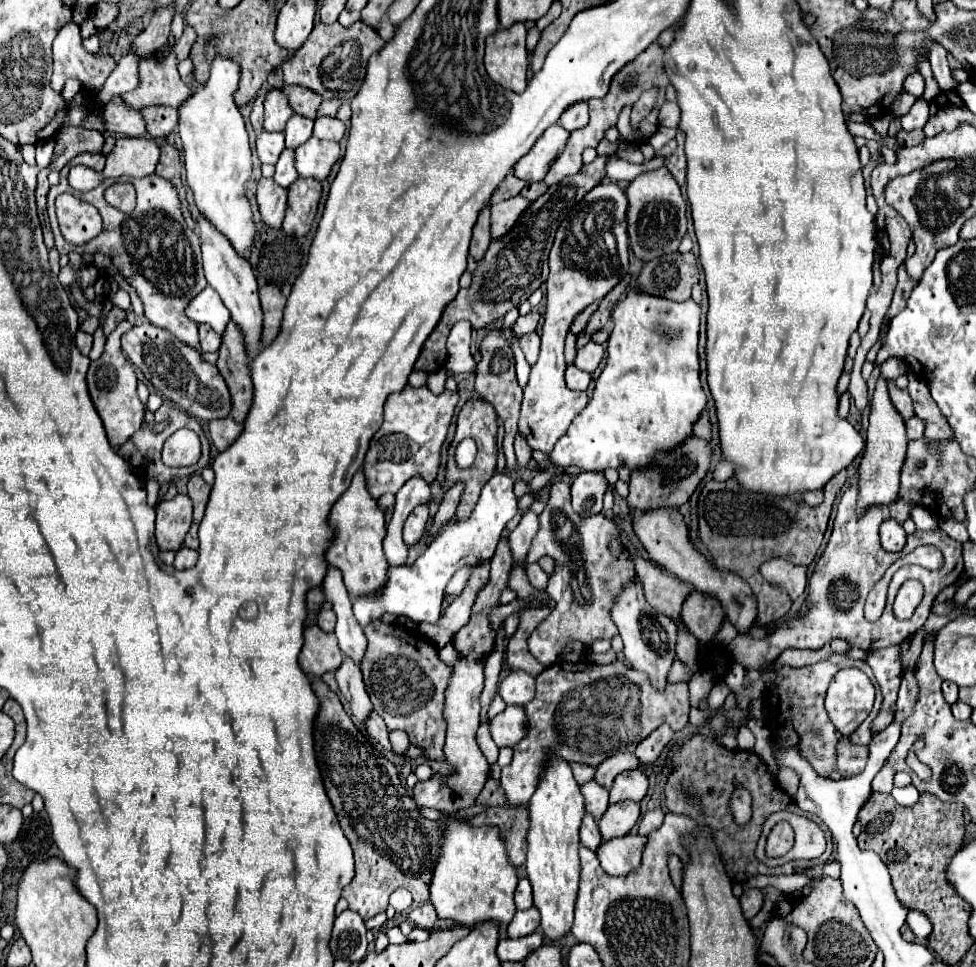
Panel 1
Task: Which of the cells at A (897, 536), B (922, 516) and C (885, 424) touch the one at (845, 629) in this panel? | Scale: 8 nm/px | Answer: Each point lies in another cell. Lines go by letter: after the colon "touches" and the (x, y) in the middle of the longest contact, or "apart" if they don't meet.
A: touches (881, 543)
B: touches (928, 530)
C: touches (857, 498)

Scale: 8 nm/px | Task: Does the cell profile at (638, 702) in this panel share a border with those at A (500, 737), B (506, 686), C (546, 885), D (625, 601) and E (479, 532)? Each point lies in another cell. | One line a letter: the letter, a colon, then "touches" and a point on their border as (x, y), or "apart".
A: touches (526, 728)
B: touches (534, 692)
C: touches (546, 770)
D: touches (645, 674)
E: apart

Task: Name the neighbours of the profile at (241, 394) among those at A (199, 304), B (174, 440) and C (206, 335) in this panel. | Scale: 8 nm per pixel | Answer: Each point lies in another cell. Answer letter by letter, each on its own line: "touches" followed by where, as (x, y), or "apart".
A: touches (225, 328)
B: apart
C: touches (220, 343)

